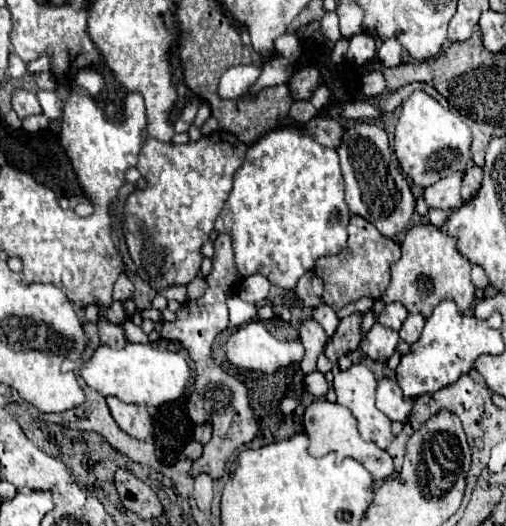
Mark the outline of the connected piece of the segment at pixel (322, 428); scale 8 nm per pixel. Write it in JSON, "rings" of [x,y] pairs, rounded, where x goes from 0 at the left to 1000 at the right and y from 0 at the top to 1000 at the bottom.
{"rings":[[[642,759],[619,762],[599,793],[599,812],[611,827],[611,861],[619,869],[638,869],[650,857],[662,857],[666,869],[694,869],[702,876],[709,876],[733,903],[741,914],[761,914],[773,899],[777,899],[777,873],[769,869],[765,857],[749,854],[737,842],[725,842],[713,835],[709,819],[706,819],[706,800],[698,789],[690,789],[690,778],[670,770],[670,766],[650,766]]]}

